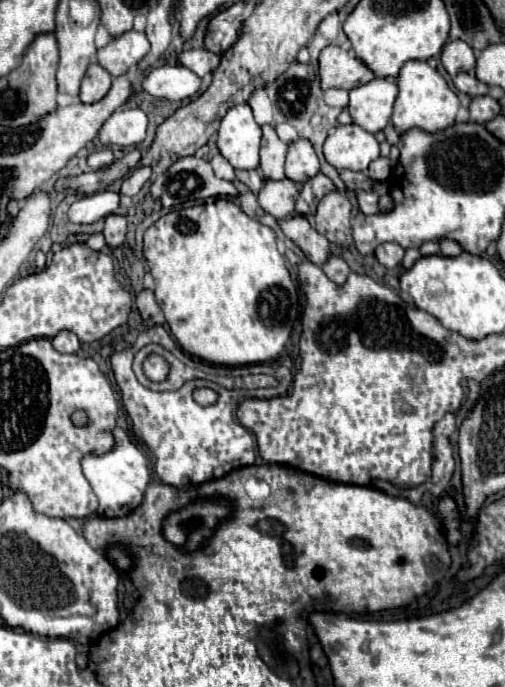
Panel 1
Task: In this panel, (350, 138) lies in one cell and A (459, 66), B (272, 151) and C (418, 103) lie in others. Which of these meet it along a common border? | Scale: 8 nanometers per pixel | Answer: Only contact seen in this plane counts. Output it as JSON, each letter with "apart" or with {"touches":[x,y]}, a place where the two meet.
{"A":"apart","B":"apart","C":"apart"}

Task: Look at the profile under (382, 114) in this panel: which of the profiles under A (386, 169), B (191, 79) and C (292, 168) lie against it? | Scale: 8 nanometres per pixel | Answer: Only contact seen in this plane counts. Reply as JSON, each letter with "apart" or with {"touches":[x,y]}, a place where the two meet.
{"A":"apart","B":"apart","C":"apart"}

